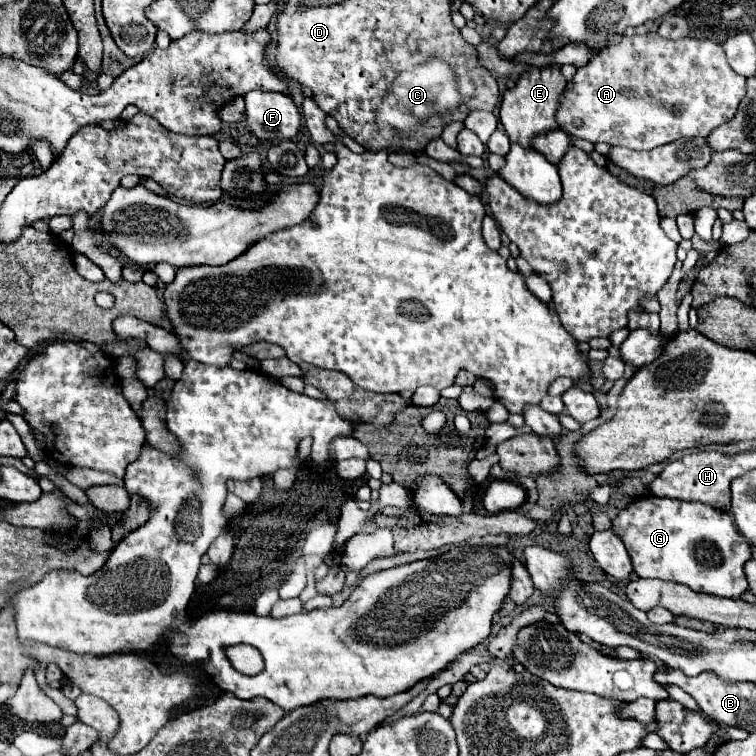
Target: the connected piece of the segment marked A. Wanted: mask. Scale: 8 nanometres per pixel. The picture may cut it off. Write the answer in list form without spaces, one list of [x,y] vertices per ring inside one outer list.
[[[658,33],[632,35],[632,37],[624,35],[620,41],[614,41],[608,47],[604,47],[588,65],[584,65],[576,71],[572,81],[568,81],[568,85],[564,89],[564,95],[560,97],[558,125],[566,135],[586,139],[586,141],[592,141],[592,143],[604,141],[604,143],[610,143],[610,145],[620,145],[620,147],[630,147],[630,149],[654,149],[654,147],[672,143],[672,141],[682,139],[682,137],[708,137],[714,131],[714,127],[720,127],[722,123],[726,123],[734,117],[734,113],[736,113],[740,101],[744,99],[744,95],[746,95],[746,77],[732,71],[732,67],[726,61],[722,45],[718,45],[714,41],[708,41],[708,39],[702,41],[702,39],[690,39],[690,37],[670,41],[670,39],[662,39]]]

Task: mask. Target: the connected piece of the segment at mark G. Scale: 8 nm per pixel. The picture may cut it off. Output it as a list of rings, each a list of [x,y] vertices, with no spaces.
[[[644,495],[636,497],[616,515],[612,531],[622,539],[638,577],[682,583],[692,591],[726,599],[738,599],[748,589],[742,567],[750,559],[750,547],[734,529],[730,513],[726,511],[704,503]]]

